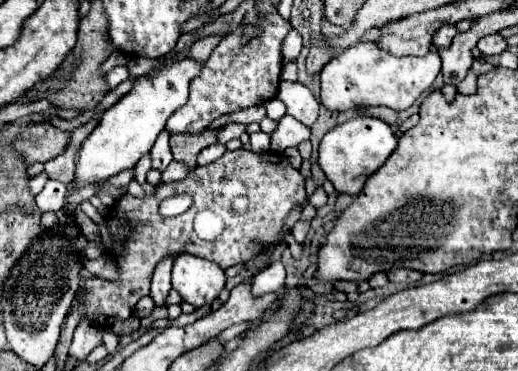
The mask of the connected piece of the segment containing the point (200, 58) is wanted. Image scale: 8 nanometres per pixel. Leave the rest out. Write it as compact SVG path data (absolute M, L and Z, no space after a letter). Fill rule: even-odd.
M207 36L207 38L203 38L203 40L197 40L197 42L189 48L187 58L203 64L203 62L207 62L209 54L213 52L213 48L215 48L219 42L221 42L221 36Z

